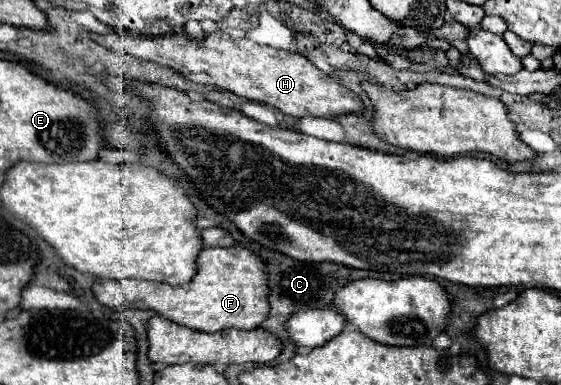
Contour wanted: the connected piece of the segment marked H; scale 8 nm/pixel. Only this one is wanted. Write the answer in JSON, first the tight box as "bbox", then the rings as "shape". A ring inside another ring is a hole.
{"bbox":[91,30,363,118],"shape":[[[111,30],[107,34],[91,34],[91,38],[97,44],[111,48],[115,52],[125,52],[129,56],[167,66],[191,82],[217,86],[241,98],[273,106],[283,114],[295,118],[303,116],[333,118],[337,114],[357,112],[363,106],[357,94],[349,92],[337,80],[315,68],[303,54],[263,46],[249,38],[231,38],[227,34],[213,32],[207,34],[203,40],[193,40],[183,30],[153,38],[131,38]]]}

